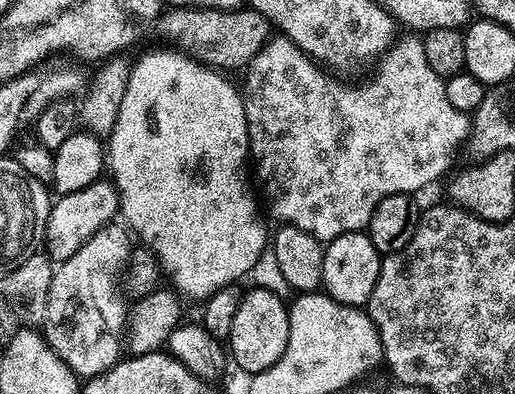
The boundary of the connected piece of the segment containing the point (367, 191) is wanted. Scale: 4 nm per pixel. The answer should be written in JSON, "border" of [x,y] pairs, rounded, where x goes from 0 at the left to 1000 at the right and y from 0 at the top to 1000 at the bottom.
{"border":[[[550,86],[530,89],[483,157],[472,185],[470,241],[485,416],[503,495],[509,508],[513,495],[536,563],[579,574],[614,609],[635,614],[674,589],[709,586],[742,503],[775,487],[808,492],[852,447],[872,444],[870,424],[913,338],[911,287],[882,279],[866,249],[864,195],[835,178],[814,89],[775,99],[738,160],[730,195],[703,228],[664,223],[625,193],[623,175]]]}

